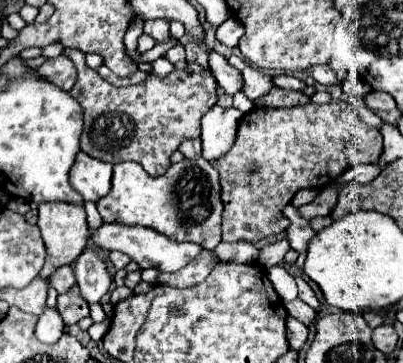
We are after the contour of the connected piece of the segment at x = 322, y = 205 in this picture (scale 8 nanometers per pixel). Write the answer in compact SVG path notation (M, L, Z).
M336 185L336 187L322 189L312 203L298 207L300 215L302 215L304 219L316 217L316 215L330 215L330 211L332 211L334 205L336 205L336 189L338 189L338 185Z

